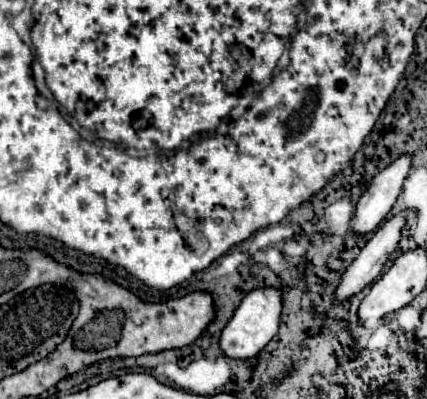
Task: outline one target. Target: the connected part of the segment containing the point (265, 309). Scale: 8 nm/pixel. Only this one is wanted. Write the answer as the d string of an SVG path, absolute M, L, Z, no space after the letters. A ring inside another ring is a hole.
M258 288L248 292L240 306L236 308L234 316L226 324L226 328L220 334L220 350L224 356L232 360L244 360L256 356L278 332L280 324L280 312L282 312L282 294L276 288Z

